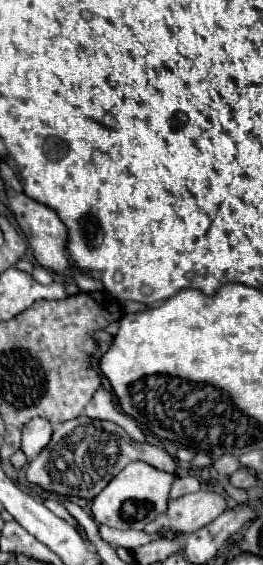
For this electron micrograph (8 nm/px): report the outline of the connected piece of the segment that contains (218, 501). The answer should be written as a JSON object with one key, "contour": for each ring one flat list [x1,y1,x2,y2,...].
{"contour":[[199,490,193,494,185,494,177,500,169,500,169,510,161,514,161,518,155,518,145,526,147,534,153,534,157,530,173,530,173,532,193,532,209,522,213,522,219,514,223,514,227,508,227,500,219,492]]}

